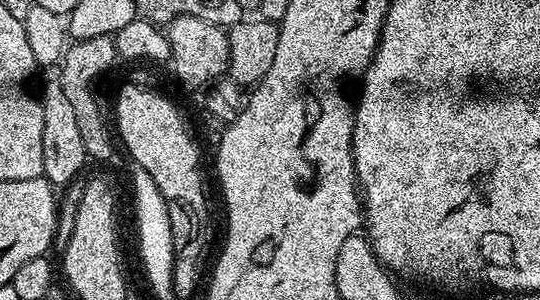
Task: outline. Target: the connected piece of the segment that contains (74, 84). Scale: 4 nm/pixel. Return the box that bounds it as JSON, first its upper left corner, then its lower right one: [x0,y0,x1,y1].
[59,34,117,159]

